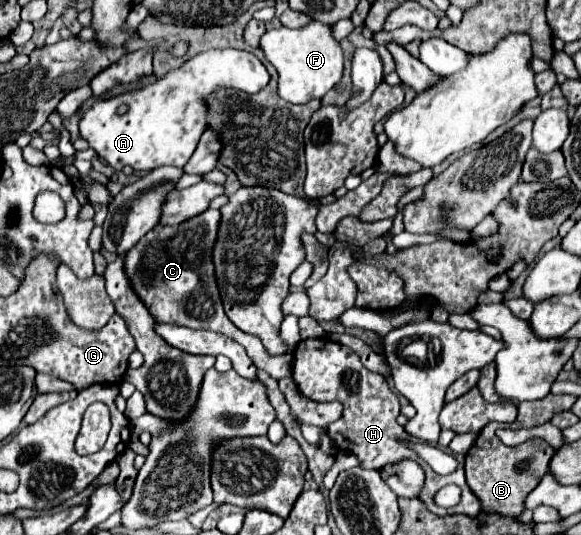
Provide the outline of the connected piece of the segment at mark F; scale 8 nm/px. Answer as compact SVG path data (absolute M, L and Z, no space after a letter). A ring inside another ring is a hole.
M311 20L303 28L289 30L285 26L269 30L261 36L261 50L265 52L267 60L279 72L279 96L291 104L307 104L311 98L323 98L341 78L343 78L343 50L339 42L333 38L333 30L329 24L319 20Z

